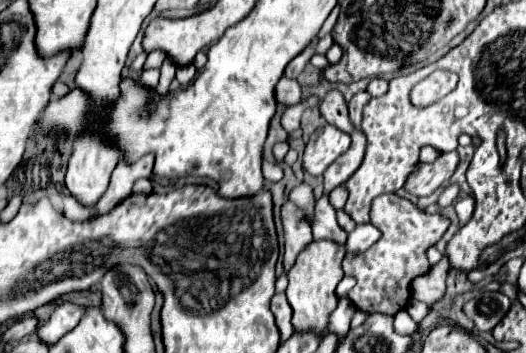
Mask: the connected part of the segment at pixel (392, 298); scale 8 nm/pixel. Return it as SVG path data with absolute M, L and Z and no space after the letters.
M380 195L378 199L374 199L370 215L374 227L382 231L382 239L378 239L374 247L366 249L356 257L348 257L348 261L342 263L344 273L356 279L356 285L348 293L348 299L366 313L382 311L394 315L400 309L404 309L410 299L412 279L430 269L424 249L438 241L438 237L448 229L450 219L438 213L430 215L426 211L420 211L412 201L398 195Z

